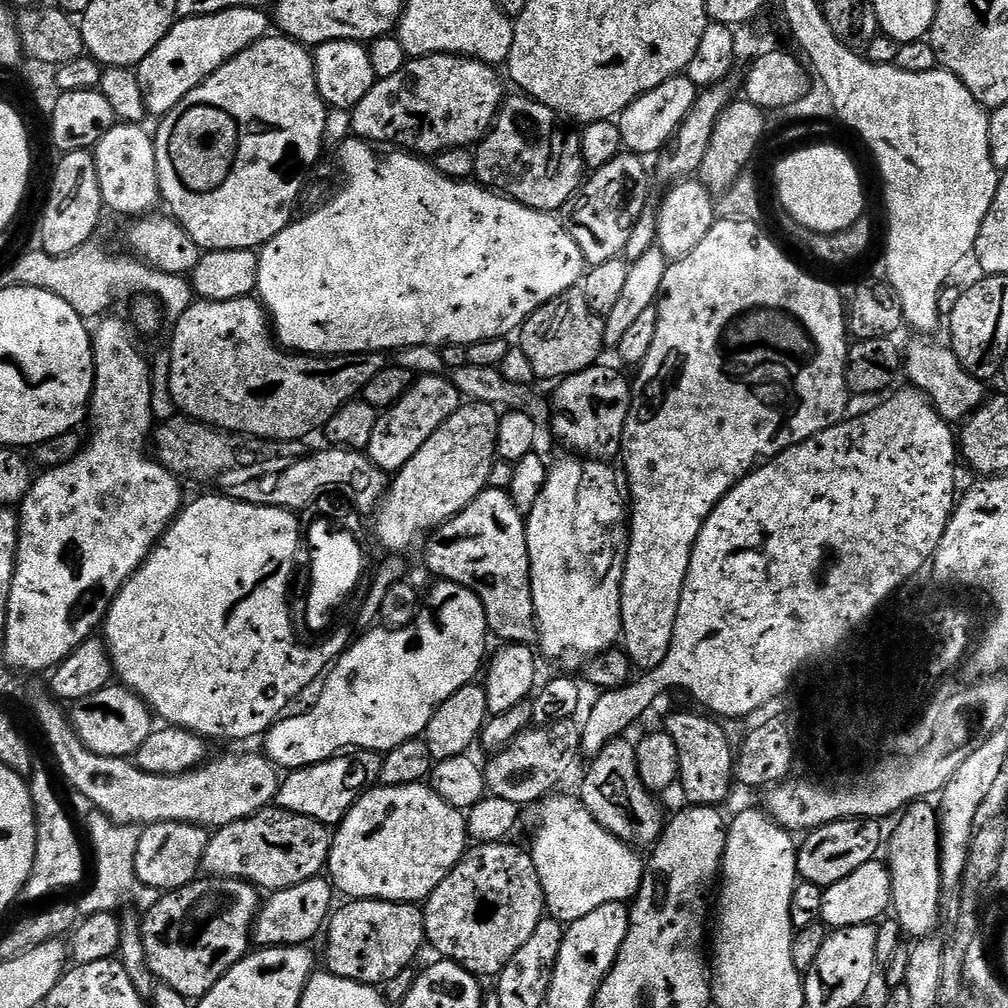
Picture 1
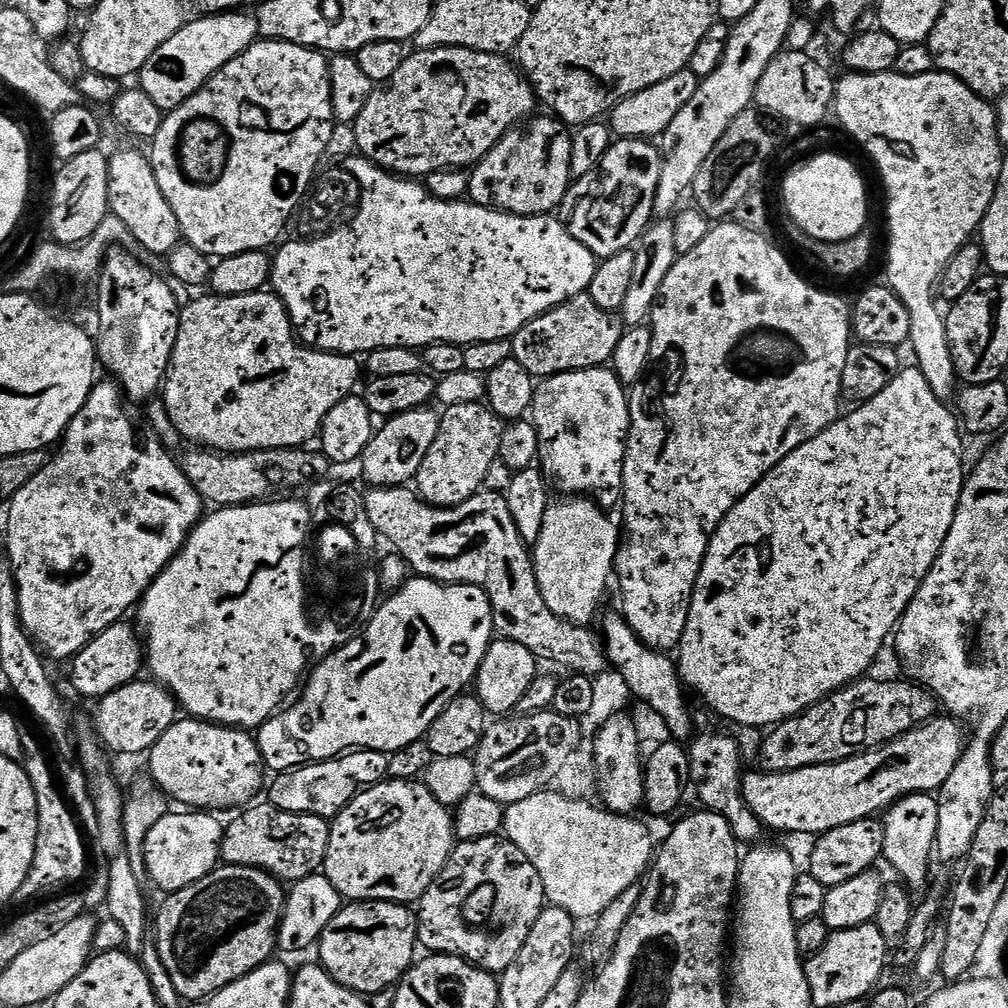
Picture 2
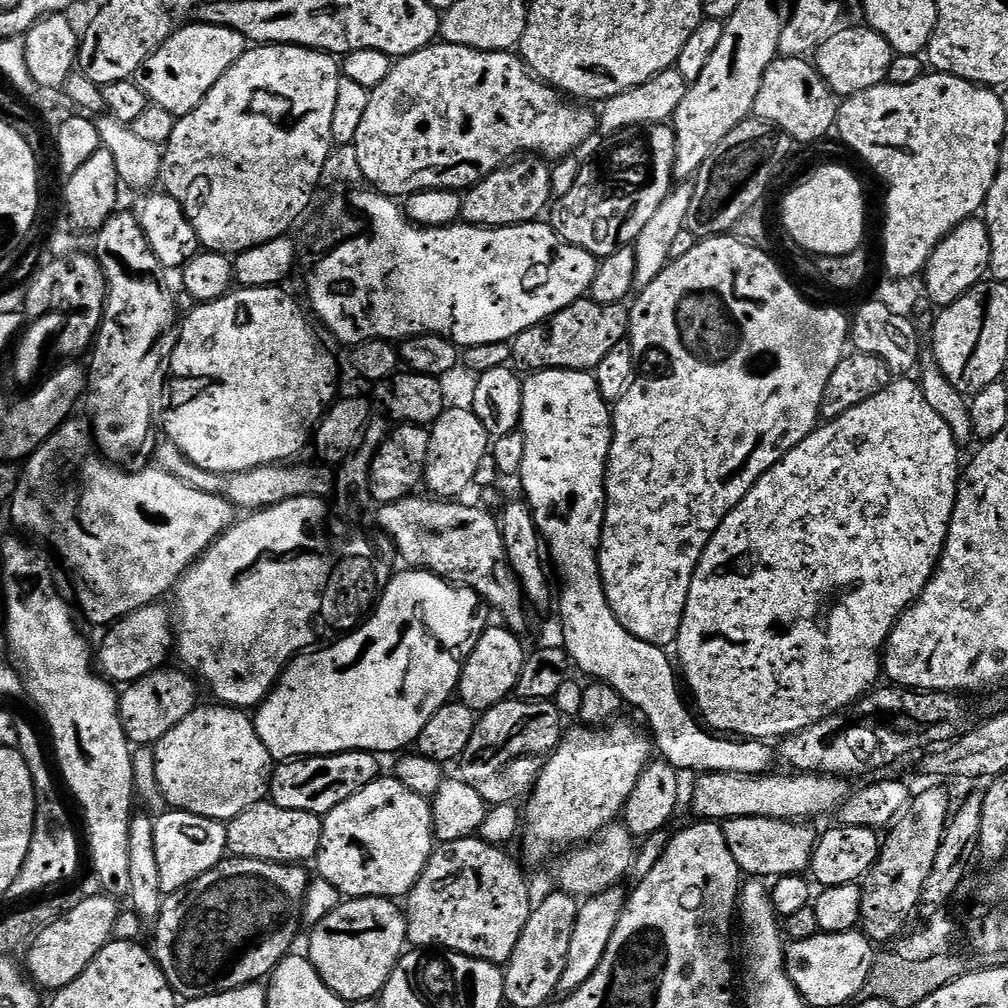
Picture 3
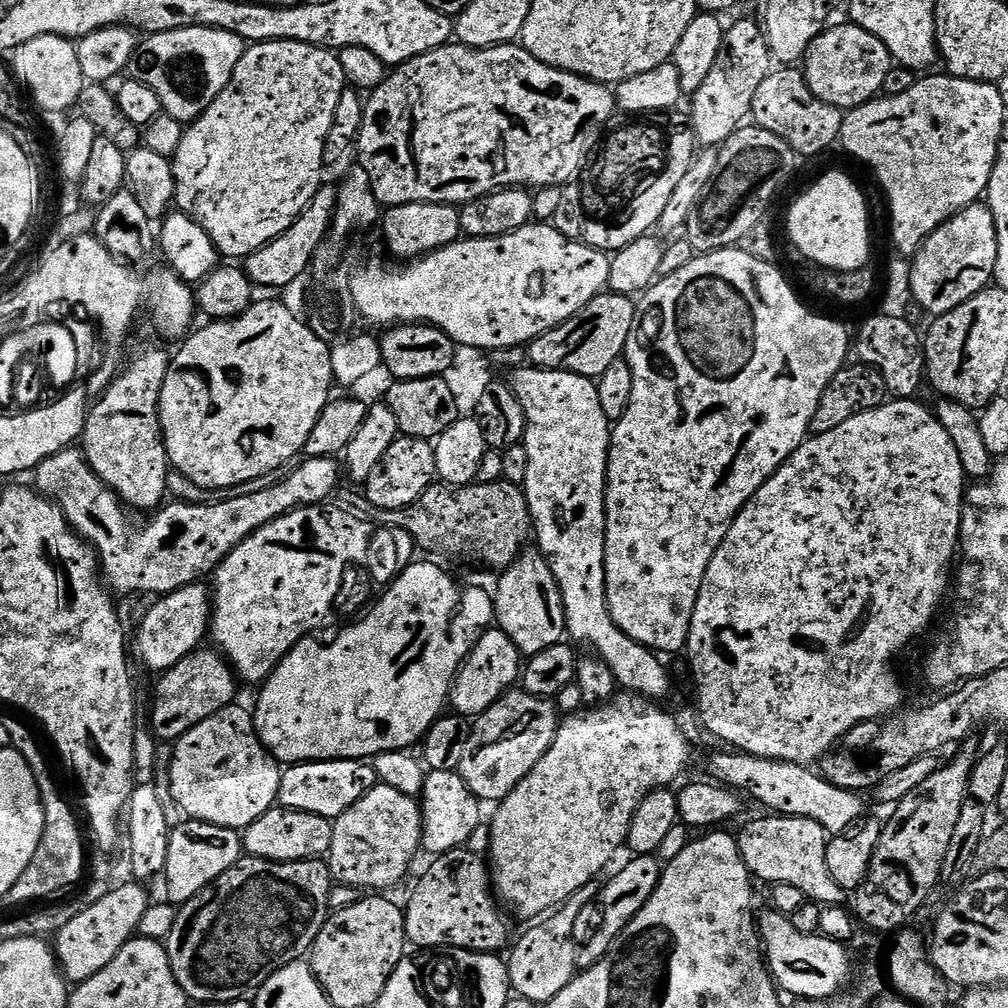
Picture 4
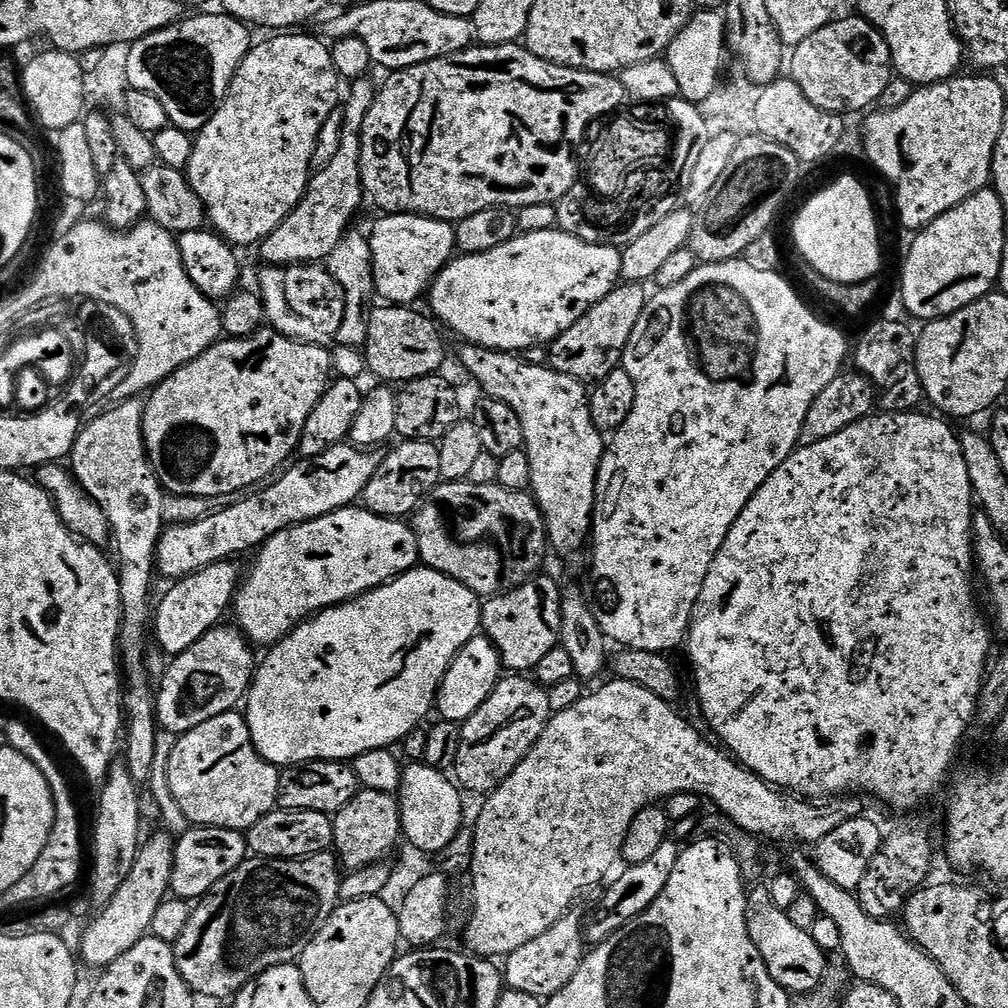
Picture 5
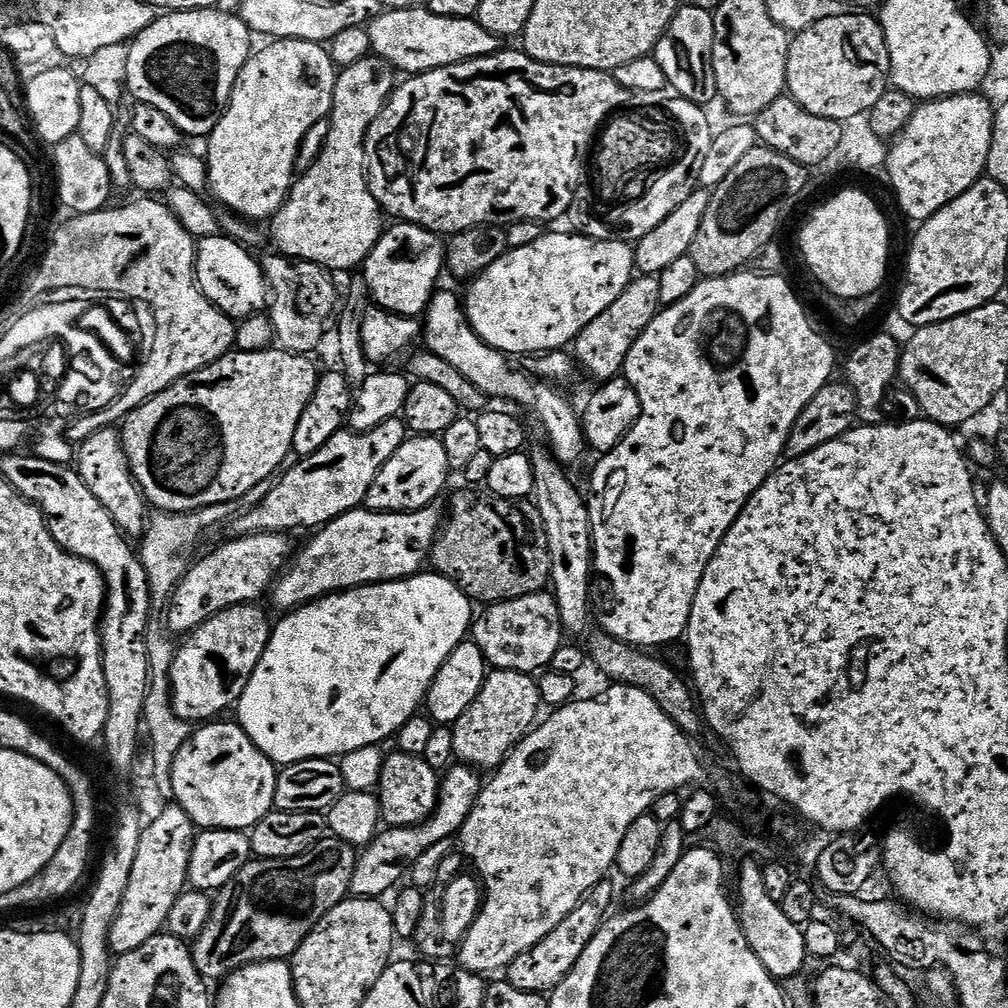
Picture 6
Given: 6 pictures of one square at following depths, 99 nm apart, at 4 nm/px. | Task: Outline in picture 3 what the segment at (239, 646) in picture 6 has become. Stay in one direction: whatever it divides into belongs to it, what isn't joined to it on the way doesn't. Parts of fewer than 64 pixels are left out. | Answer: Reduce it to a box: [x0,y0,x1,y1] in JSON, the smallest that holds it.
[119,666,198,746]

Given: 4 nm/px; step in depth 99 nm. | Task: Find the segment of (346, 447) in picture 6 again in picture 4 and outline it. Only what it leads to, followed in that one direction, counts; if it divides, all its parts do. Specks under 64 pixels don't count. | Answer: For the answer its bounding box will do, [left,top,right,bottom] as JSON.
[34,447,342,598]

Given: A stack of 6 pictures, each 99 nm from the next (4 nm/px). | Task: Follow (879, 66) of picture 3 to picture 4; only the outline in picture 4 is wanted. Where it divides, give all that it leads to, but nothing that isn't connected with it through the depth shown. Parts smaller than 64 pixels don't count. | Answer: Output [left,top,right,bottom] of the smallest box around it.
[802,22,894,110]

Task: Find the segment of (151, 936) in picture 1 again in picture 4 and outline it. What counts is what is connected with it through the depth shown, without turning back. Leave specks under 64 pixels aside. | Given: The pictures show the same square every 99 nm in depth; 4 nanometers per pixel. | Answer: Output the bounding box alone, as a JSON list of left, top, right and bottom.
[166,855,334,1005]

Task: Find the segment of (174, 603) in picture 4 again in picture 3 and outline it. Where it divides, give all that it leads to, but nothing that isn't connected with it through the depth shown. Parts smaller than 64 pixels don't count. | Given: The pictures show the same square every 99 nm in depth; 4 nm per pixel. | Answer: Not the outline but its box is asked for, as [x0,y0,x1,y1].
[94,602,174,686]

